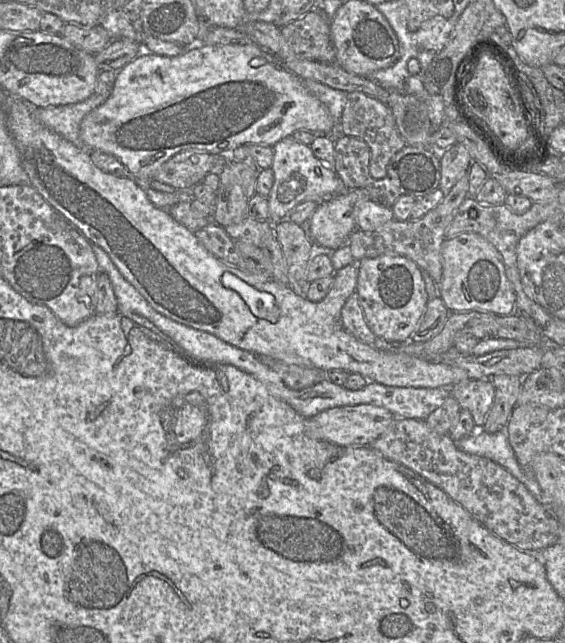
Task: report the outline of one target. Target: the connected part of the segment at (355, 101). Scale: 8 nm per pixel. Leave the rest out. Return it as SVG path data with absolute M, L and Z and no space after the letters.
M363 92L348 93L340 124L342 134L360 138L369 146L369 173L375 179L382 179L386 176L387 167L392 158L407 146L396 128L391 109L385 103Z

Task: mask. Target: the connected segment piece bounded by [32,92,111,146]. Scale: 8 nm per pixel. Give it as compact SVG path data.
M111 92L93 94L86 100L74 104L32 108L33 115L43 125L61 135L74 145L81 146L80 124L93 109L100 106Z

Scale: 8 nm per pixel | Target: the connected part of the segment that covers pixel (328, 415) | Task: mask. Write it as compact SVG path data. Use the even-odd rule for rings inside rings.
M369 404L331 408L307 419L306 434L337 446L370 446L390 425L394 416L386 409Z

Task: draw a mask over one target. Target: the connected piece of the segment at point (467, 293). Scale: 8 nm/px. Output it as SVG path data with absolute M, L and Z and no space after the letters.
M460 233L446 238L441 248L440 299L451 312L488 312L508 316L515 312L515 292L505 275L501 254L476 233Z

